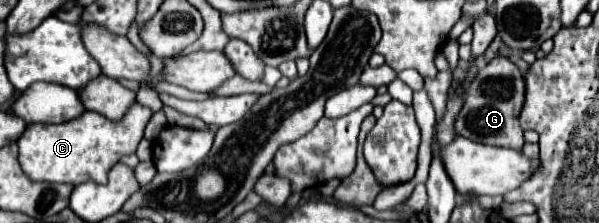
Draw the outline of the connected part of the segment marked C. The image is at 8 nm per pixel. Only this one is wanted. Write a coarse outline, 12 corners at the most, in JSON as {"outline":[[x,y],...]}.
{"outline":[[84,112],[28,124],[22,172],[36,182],[106,182],[134,154],[152,112],[120,122]]}

